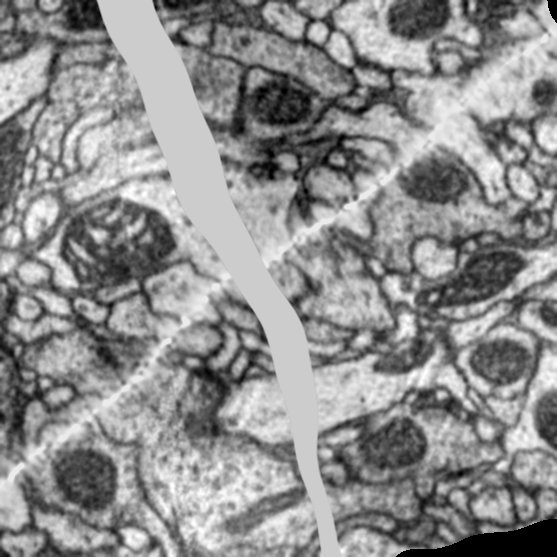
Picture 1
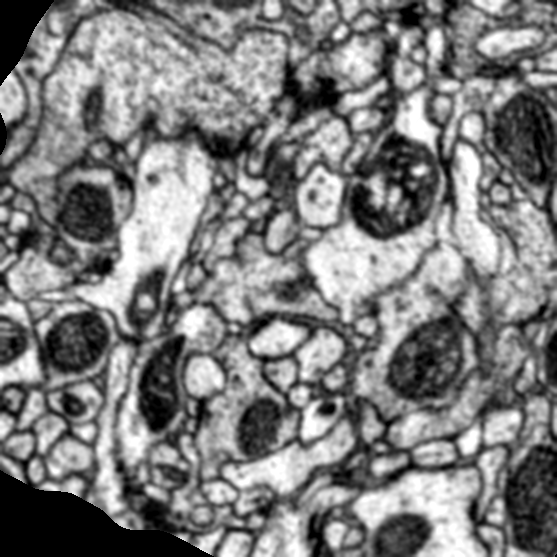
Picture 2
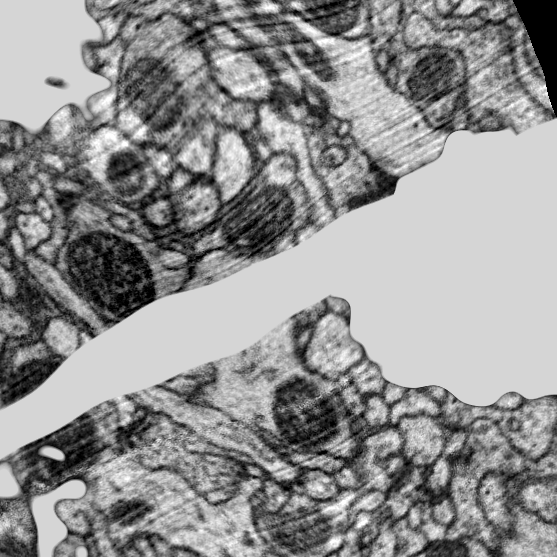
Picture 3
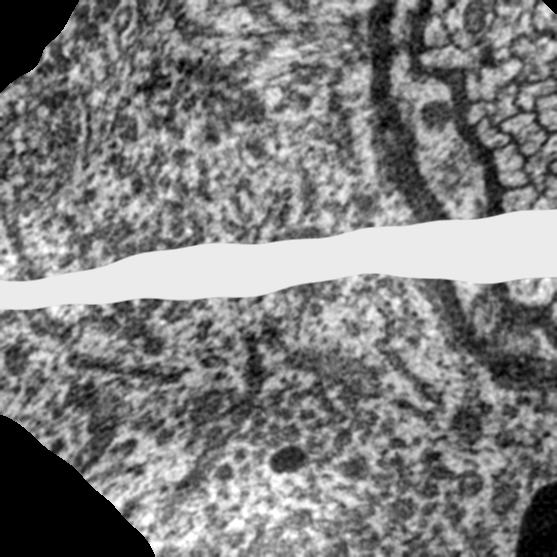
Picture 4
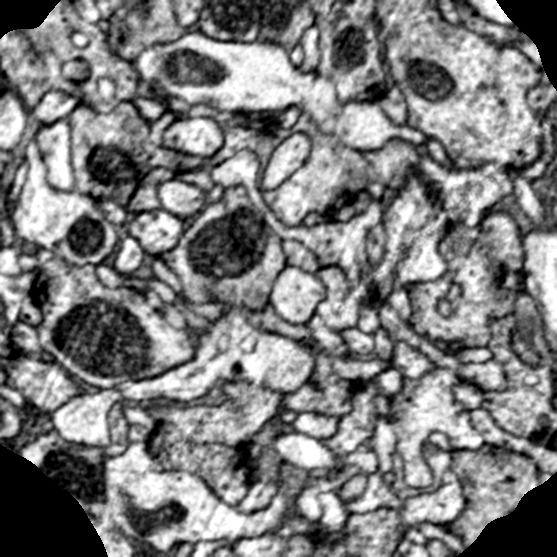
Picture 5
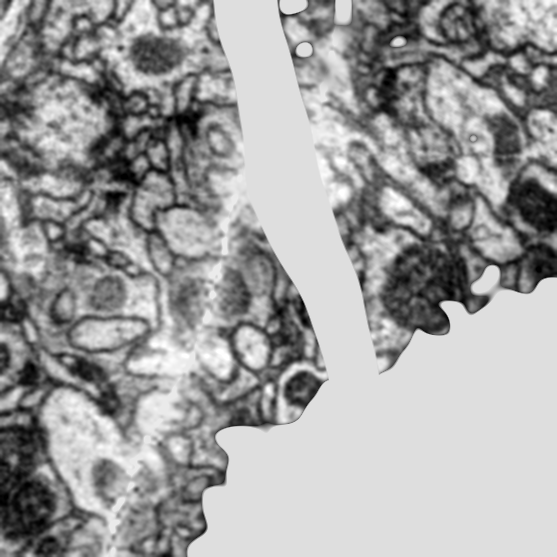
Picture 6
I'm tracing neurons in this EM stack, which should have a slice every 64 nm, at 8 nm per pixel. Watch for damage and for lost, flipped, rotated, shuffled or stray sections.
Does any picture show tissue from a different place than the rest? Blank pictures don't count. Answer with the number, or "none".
4

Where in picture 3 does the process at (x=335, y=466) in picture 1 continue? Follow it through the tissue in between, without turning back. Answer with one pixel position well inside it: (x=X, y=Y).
(x=460, y=120)

